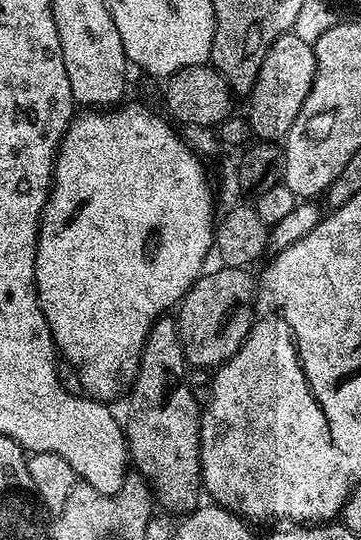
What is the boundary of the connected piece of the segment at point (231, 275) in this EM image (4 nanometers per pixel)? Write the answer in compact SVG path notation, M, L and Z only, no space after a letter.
M217 267L214 273L209 272L202 272L175 309L177 334L190 366L216 367L231 359L247 339L255 320L257 281L254 274L252 277L248 268L228 267Z

